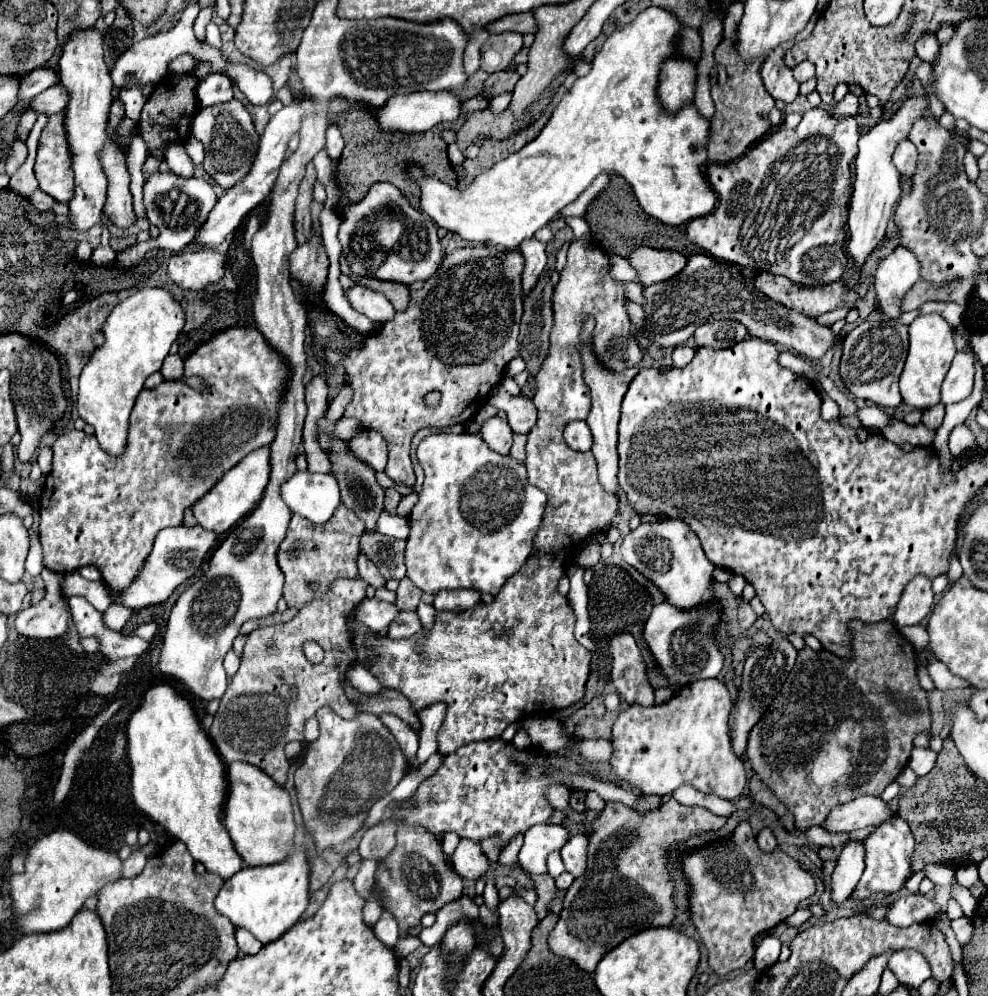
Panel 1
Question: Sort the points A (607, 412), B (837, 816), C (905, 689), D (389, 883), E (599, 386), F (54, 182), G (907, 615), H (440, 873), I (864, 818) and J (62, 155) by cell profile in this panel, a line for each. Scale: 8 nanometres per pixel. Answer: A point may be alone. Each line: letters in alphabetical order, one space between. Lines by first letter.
A E
B I
C
D H
F J
G

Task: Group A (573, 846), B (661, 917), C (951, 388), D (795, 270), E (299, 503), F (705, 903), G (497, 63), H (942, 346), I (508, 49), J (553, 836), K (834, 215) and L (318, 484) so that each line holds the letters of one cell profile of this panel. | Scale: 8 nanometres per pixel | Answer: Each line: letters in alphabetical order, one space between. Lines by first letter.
A
B
C
D K
E L
F
G I
H
J

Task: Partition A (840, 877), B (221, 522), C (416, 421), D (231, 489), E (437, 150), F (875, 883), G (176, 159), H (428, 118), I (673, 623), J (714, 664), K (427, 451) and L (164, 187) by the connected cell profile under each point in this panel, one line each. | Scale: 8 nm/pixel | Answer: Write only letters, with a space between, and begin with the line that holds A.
A
B D
C
E
F
G
H
I J
K
L

